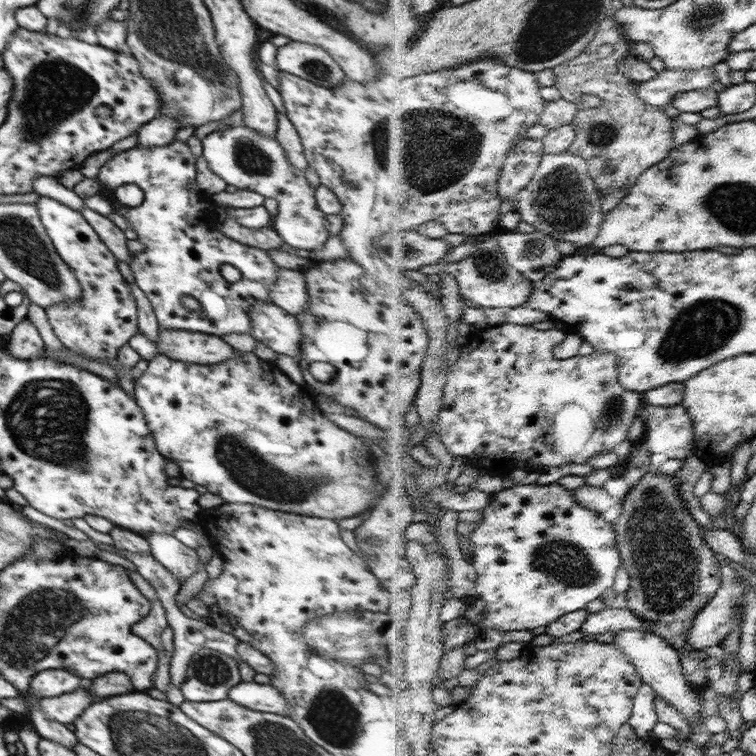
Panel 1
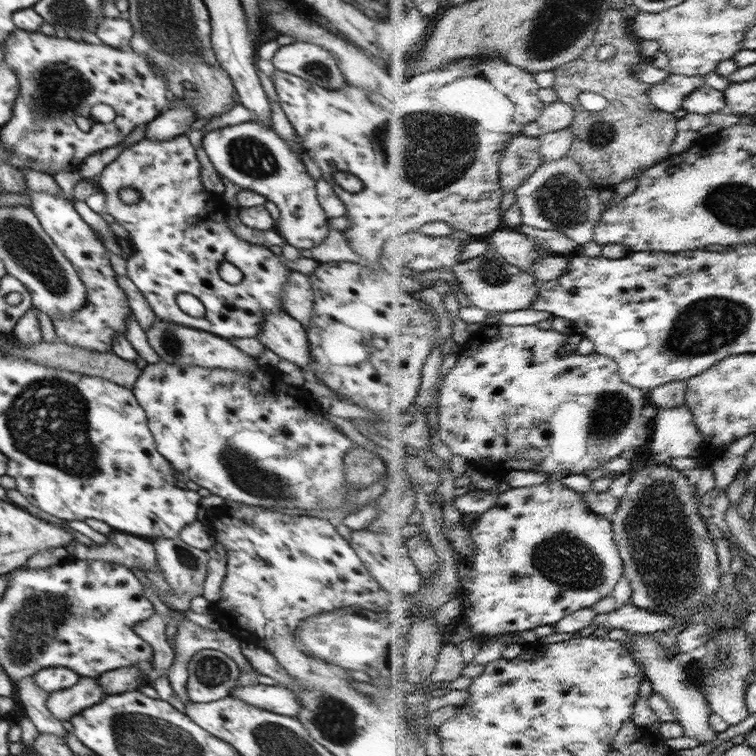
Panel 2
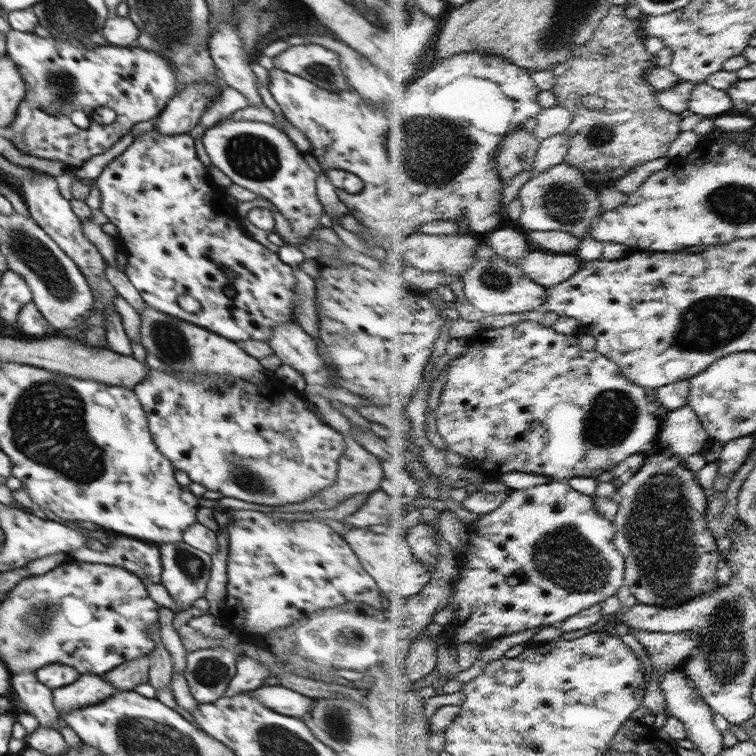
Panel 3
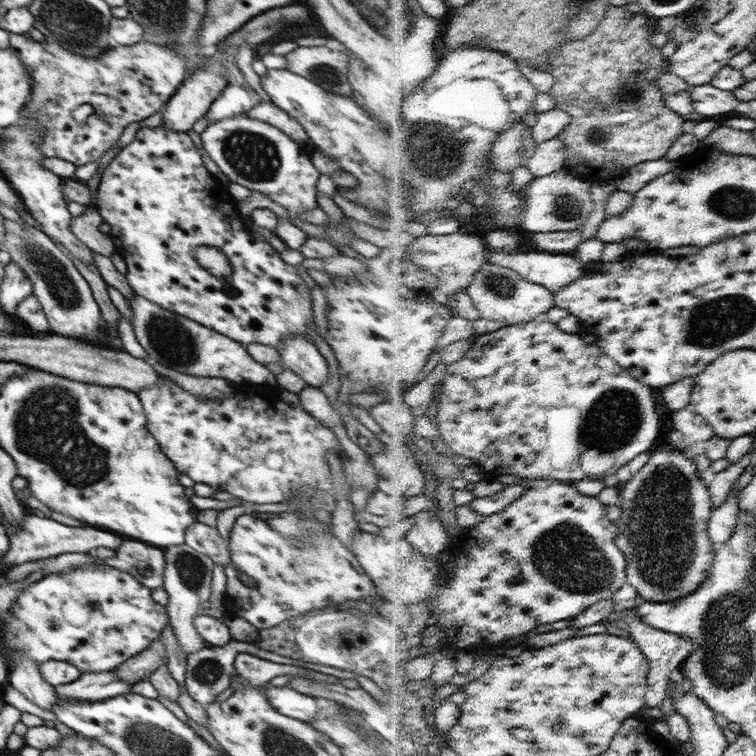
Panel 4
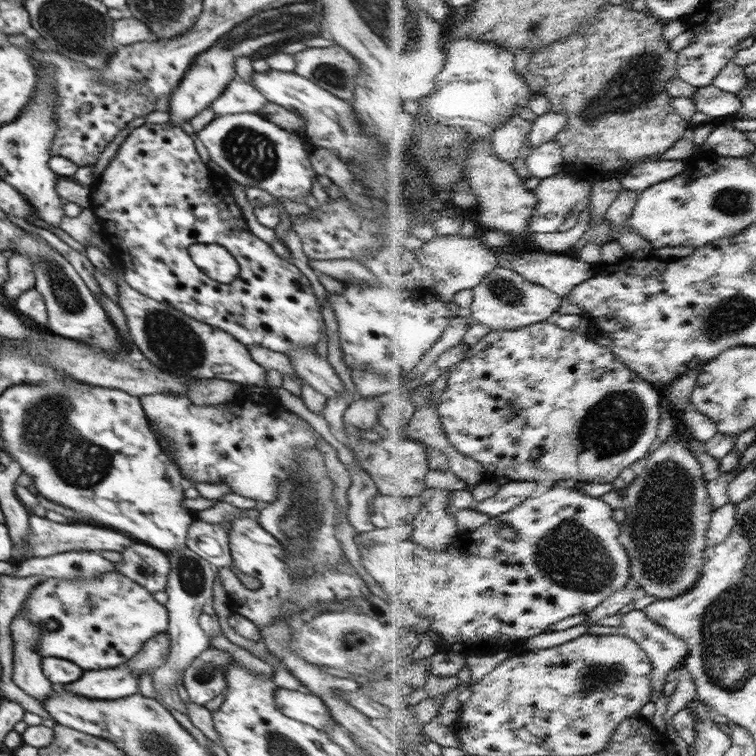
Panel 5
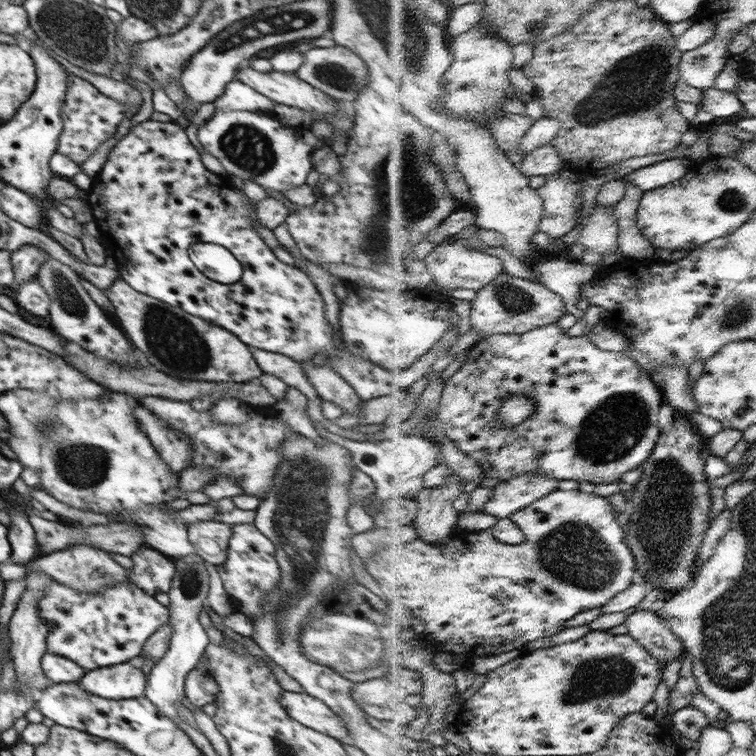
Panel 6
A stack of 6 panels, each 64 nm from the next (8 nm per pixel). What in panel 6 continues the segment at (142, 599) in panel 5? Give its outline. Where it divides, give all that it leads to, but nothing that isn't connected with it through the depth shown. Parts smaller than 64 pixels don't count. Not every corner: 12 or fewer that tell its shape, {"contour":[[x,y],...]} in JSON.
{"contour":[[52,581],[47,652],[87,671],[135,661],[169,607],[134,583]]}

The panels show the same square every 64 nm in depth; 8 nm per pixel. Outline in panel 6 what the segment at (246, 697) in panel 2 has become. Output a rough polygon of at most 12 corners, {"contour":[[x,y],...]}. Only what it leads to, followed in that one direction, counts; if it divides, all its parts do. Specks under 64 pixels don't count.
{"contour":[[284,691],[281,706],[303,726],[353,744],[346,723],[318,698]]}

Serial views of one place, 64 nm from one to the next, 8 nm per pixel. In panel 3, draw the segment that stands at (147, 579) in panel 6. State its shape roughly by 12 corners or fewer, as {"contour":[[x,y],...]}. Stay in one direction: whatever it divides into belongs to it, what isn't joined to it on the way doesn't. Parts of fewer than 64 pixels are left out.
{"contour":[[110,532],[105,551],[87,546],[68,555],[121,566],[142,580],[161,582],[156,544]]}

